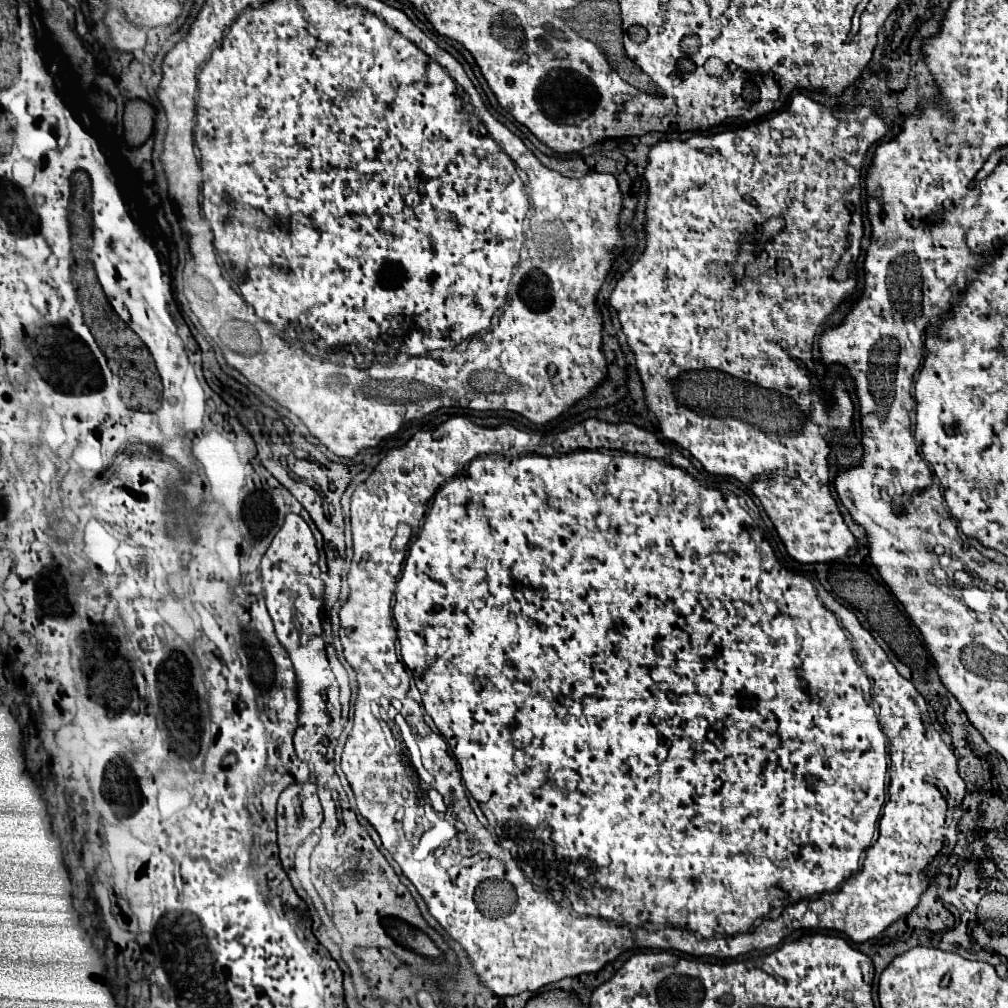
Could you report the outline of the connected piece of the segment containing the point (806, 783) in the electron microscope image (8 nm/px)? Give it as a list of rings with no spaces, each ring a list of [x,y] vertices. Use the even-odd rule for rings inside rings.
[[[451,416],[451,417],[449,417],[449,419],[447,419],[447,420],[446,420],[446,421],[445,421],[445,422],[444,422],[444,424],[440,424],[440,426],[438,426],[438,428],[436,428],[436,430],[432,430],[432,432],[416,432],[416,434],[414,434],[414,436],[412,436],[412,438],[410,438],[410,440],[408,440],[408,444],[404,444],[404,446],[402,446],[402,448],[392,448],[392,450],[388,450],[388,454],[385,454],[385,456],[384,456],[384,458],[383,458],[383,459],[382,459],[382,462],[380,462],[380,464],[378,464],[378,466],[376,466],[376,468],[374,468],[374,472],[372,472],[372,474],[370,474],[370,476],[368,476],[368,478],[366,478],[366,480],[364,480],[364,482],[362,482],[362,484],[360,484],[360,486],[358,486],[358,488],[356,488],[356,490],[354,490],[354,494],[352,494],[352,504],[350,504],[350,506],[352,506],[352,512],[350,512],[350,514],[352,514],[352,516],[350,516],[350,526],[352,526],[352,538],[354,538],[354,558],[352,558],[352,566],[350,566],[350,572],[348,572],[348,584],[350,584],[350,596],[348,596],[348,602],[346,602],[346,604],[344,604],[344,606],[342,606],[342,610],[340,610],[340,624],[342,624],[342,630],[340,630],[340,640],[342,640],[342,646],[344,646],[344,656],[346,656],[346,660],[348,660],[348,662],[350,662],[350,664],[352,664],[352,668],[354,668],[354,670],[356,670],[356,672],[358,672],[358,698],[356,698],[356,710],[354,710],[354,728],[352,728],[352,734],[350,734],[350,738],[348,738],[348,740],[346,740],[346,746],[344,746],[344,752],[342,752],[342,764],[340,764],[340,766],[342,766],[342,772],[344,772],[344,774],[346,774],[346,778],[348,778],[348,782],[350,782],[350,786],[352,786],[352,790],[354,790],[354,796],[356,796],[356,804],[358,804],[358,810],[360,810],[360,814],[362,814],[362,816],[364,816],[364,818],[366,818],[366,820],[368,820],[368,822],[370,822],[370,824],[372,824],[372,826],[374,826],[374,830],[376,830],[376,832],[378,832],[378,834],[380,834],[380,838],[382,838],[382,846],[384,846],[384,848],[386,848],[386,850],[388,850],[388,852],[390,852],[390,856],[392,856],[392,858],[394,858],[394,860],[396,860],[396,862],[398,862],[398,866],[400,866],[400,868],[402,868],[402,872],[404,872],[404,876],[406,876],[406,878],[408,878],[408,880],[410,880],[410,882],[412,882],[412,884],[414,884],[414,886],[416,886],[416,890],[418,890],[418,894],[420,894],[420,896],[422,896],[422,898],[424,898],[424,902],[426,902],[426,906],[428,906],[428,910],[430,910],[430,914],[432,914],[432,916],[434,916],[434,918],[436,918],[436,920],[438,920],[438,922],[440,922],[440,926],[442,926],[442,928],[444,928],[444,930],[446,930],[446,932],[448,932],[448,936],[450,936],[450,938],[452,938],[452,940],[456,940],[456,942],[458,942],[458,944],[460,944],[460,946],[462,946],[462,948],[464,948],[464,952],[466,952],[466,954],[468,954],[468,960],[470,960],[470,964],[472,964],[472,972],[474,972],[474,974],[476,974],[476,976],[478,976],[478,978],[480,978],[480,982],[482,982],[482,984],[484,984],[484,986],[486,986],[486,988],[488,988],[488,990],[492,990],[492,992],[494,992],[494,994],[496,994],[496,996],[512,996],[512,994],[520,994],[520,992],[524,992],[524,990],[530,990],[530,992],[536,992],[536,990],[538,990],[538,988],[542,988],[542,986],[546,986],[546,984],[552,984],[552,982],[558,982],[558,980],[562,980],[562,978],[566,978],[566,976],[578,976],[578,974],[584,974],[584,970],[586,970],[586,972],[598,972],[598,970],[600,970],[600,968],[604,968],[604,966],[606,966],[606,964],[608,964],[608,962],[612,962],[612,960],[614,960],[614,958],[618,958],[618,956],[620,956],[620,954],[622,954],[622,952],[626,952],[626,950],[632,950],[632,948],[660,948],[660,950],[678,950],[678,952],[684,952],[684,954],[690,954],[690,956],[696,956],[696,958],[700,958],[700,956],[712,956],[712,958],[720,958],[720,960],[724,960],[724,958],[728,958],[728,956],[730,956],[730,958],[734,958],[734,956],[738,956],[738,954],[746,954],[746,952],[750,952],[750,950],[762,950],[762,948],[768,948],[768,946],[776,946],[776,944],[780,944],[780,942],[782,942],[782,938],[784,938],[784,936],[786,936],[786,934],[788,934],[788,932],[790,932],[790,930],[794,930],[794,928],[816,928],[816,930],[838,930],[838,932],[844,932],[844,934],[846,934],[846,936],[850,936],[850,938],[852,938],[852,940],[854,940],[854,942],[866,942],[866,940],[870,940],[870,938],[874,938],[874,936],[878,936],[878,934],[880,934],[880,932],[882,932],[882,930],[886,930],[886,928],[888,928],[888,926],[890,926],[890,924],[892,924],[892,922],[896,922],[896,920],[898,920],[898,918],[900,918],[900,916],[906,916],[906,914],[908,914],[908,912],[910,912],[910,910],[912,910],[912,908],[914,908],[914,906],[916,906],[916,904],[918,904],[918,898],[920,898],[920,894],[922,894],[922,892],[924,892],[924,878],[922,878],[922,873],[923,873],[923,871],[924,871],[924,870],[925,870],[925,868],[926,868],[926,867],[927,867],[927,866],[928,866],[928,862],[930,862],[930,860],[932,860],[932,858],[934,858],[934,856],[936,856],[936,854],[938,854],[938,852],[940,852],[940,850],[942,850],[942,846],[944,846],[944,840],[946,840],[946,810],[948,810],[948,802],[946,802],[946,800],[948,800],[948,798],[952,798],[952,800],[954,800],[954,802],[958,802],[958,804],[960,804],[960,802],[962,802],[962,798],[964,798],[964,792],[966,792],[966,784],[964,784],[964,780],[962,780],[962,778],[960,778],[960,776],[958,776],[958,762],[956,762],[956,758],[954,758],[954,754],[952,754],[952,750],[950,750],[950,748],[948,748],[948,746],[946,746],[946,744],[944,744],[944,742],[942,742],[942,738],[940,738],[940,734],[938,734],[938,732],[936,732],[936,729],[935,729],[935,728],[934,728],[934,727],[933,727],[933,723],[932,723],[932,719],[931,719],[931,717],[930,717],[930,714],[929,714],[929,712],[928,712],[928,709],[927,709],[927,706],[926,706],[926,705],[927,705],[927,703],[926,703],[926,701],[925,701],[925,699],[924,699],[924,698],[923,698],[923,696],[922,696],[922,694],[920,694],[920,692],[918,692],[918,690],[916,690],[916,688],[914,688],[914,684],[912,684],[912,682],[910,682],[910,680],[906,680],[906,678],[902,678],[902,676],[900,676],[900,674],[898,674],[898,670],[896,670],[896,668],[894,668],[894,664],[892,664],[892,662],[890,662],[890,658],[888,658],[888,656],[886,656],[886,652],[884,652],[884,650],[882,650],[882,648],[880,648],[880,646],[878,646],[878,642],[876,642],[876,640],[874,640],[874,638],[872,638],[872,634],[870,634],[870,632],[868,632],[868,630],[866,630],[866,628],[862,628],[862,624],[860,624],[860,622],[858,622],[858,618],[856,618],[856,614],[854,614],[854,612],[850,612],[850,610],[848,610],[848,608],[846,608],[846,606],[842,606],[842,604],[840,604],[840,602],[838,602],[838,600],[834,600],[834,596],[832,596],[832,594],[830,594],[830,592],[828,592],[828,590],[826,590],[826,588],[824,588],[824,586],[822,586],[822,584],[816,584],[816,588],[818,588],[818,594],[816,594],[816,588],[814,588],[814,586],[812,586],[812,584],[810,584],[810,580],[808,580],[808,578],[806,578],[806,576],[802,576],[802,574],[796,574],[796,572],[790,572],[790,570],[786,570],[786,568],[784,568],[784,566],[782,566],[782,563],[781,563],[781,562],[779,562],[779,559],[778,559],[778,558],[777,558],[777,556],[774,556],[774,552],[772,552],[772,546],[770,546],[770,544],[768,544],[768,540],[766,540],[766,538],[764,538],[764,532],[762,532],[762,530],[760,530],[760,528],[758,528],[758,526],[756,526],[756,525],[755,525],[755,523],[754,523],[754,520],[752,520],[752,516],[750,516],[750,514],[748,514],[748,512],[746,512],[746,510],[744,510],[744,508],[742,508],[742,506],[740,506],[740,504],[739,504],[739,503],[738,503],[738,498],[736,498],[736,496],[734,496],[734,494],[726,494],[726,496],[724,496],[724,495],[723,495],[723,494],[722,494],[722,492],[720,492],[720,490],[716,490],[716,488],[710,488],[710,490],[706,490],[706,488],[702,488],[702,486],[700,486],[700,484],[698,484],[698,480],[694,480],[694,478],[692,478],[692,476],[690,476],[690,474],[688,474],[688,472],[684,472],[684,470],[682,470],[682,468],[676,468],[676,466],[672,466],[672,464],[668,464],[668,462],[664,462],[664,456],[666,456],[666,454],[670,454],[670,452],[672,452],[672,448],[668,448],[668,446],[664,446],[664,444],[662,444],[662,442],[660,442],[660,440],[658,440],[658,438],[656,438],[656,436],[654,436],[654,434],[652,434],[652,432],[648,432],[648,430],[644,430],[644,428],[638,428],[638,426],[634,426],[634,424],[630,424],[630,422],[618,422],[618,424],[612,424],[612,422],[604,422],[604,420],[598,420],[598,418],[588,418],[588,420],[584,420],[584,422],[580,422],[580,424],[578,424],[578,426],[574,426],[574,428],[568,428],[568,430],[564,430],[564,431],[562,431],[562,432],[559,432],[559,433],[557,433],[557,434],[555,434],[555,433],[545,433],[545,434],[543,434],[543,433],[539,433],[539,432],[535,432],[535,431],[522,431],[522,430],[519,430],[519,429],[518,429],[518,428],[514,428],[514,426],[513,426],[513,425],[511,425],[511,424],[509,424],[509,423],[504,423],[504,424],[502,424],[502,425],[501,425],[501,426],[497,426],[497,427],[492,427],[492,428],[491,428],[491,427],[482,427],[482,426],[478,426],[478,424],[474,424],[474,422],[472,422],[472,421],[471,421],[471,420],[470,420],[470,418],[468,418],[468,417],[467,417],[467,416]],[[598,448],[610,448],[610,450],[624,450],[624,452],[636,452],[636,454],[614,454],[614,456],[612,456],[612,454],[602,454],[602,452],[600,452],[600,450],[598,450]],[[484,454],[502,454],[502,456],[492,456],[492,458],[478,458],[478,456],[484,456]],[[370,494],[386,494],[386,498],[388,498],[388,496],[400,496],[400,498],[398,498],[398,506],[396,506],[396,498],[388,498],[388,500],[390,500],[390,502],[388,502],[388,500],[386,500],[386,504],[384,504],[384,506],[382,506],[382,508],[380,508],[380,514],[376,514],[376,506],[374,506],[374,510],[372,510],[372,508],[370,508],[370,498],[368,498],[368,496],[370,496]],[[430,496],[434,496],[434,498],[432,498],[432,504],[430,504],[430,510],[428,510],[428,514],[426,514],[426,518],[424,518],[424,526],[422,526],[422,530],[420,530],[420,534],[418,534],[418,536],[416,536],[416,540],[414,540],[414,539],[415,539],[415,534],[416,534],[416,533],[417,533],[417,532],[418,532],[418,524],[420,524],[420,518],[422,518],[422,516],[424,516],[424,512],[426,512],[426,502],[428,502],[428,500],[430,500]],[[390,508],[402,508],[402,510],[398,510],[398,512],[400,512],[400,516],[398,516],[398,514],[396,514],[396,516],[392,516],[392,514],[390,514]],[[400,522],[406,522],[406,524],[408,524],[408,526],[410,526],[410,528],[412,528],[412,530],[413,530],[413,531],[412,531],[412,536],[411,536],[411,540],[414,540],[414,542],[412,542],[412,546],[410,546],[410,550],[408,550],[408,558],[406,558],[406,564],[404,564],[404,572],[402,572],[402,578],[400,578],[400,582],[398,582],[398,586],[396,586],[396,584],[397,584],[397,581],[398,581],[398,577],[399,577],[399,575],[400,575],[400,573],[401,573],[401,570],[402,570],[402,562],[404,562],[404,552],[400,552],[400,550],[392,550],[392,548],[390,548],[390,542],[392,542],[392,538],[394,538],[394,534],[396,534],[396,528],[398,528],[398,524],[400,524]],[[394,590],[396,590],[396,604],[394,604],[394,618],[396,618],[396,628],[394,628],[394,624],[392,624],[392,596],[394,596]],[[832,612],[834,612],[834,614],[836,614],[836,616],[838,616],[838,618],[840,618],[840,622],[842,622],[842,626],[844,626],[844,628],[846,628],[846,630],[848,630],[848,632],[850,632],[850,636],[852,636],[852,642],[850,642],[850,640],[848,640],[848,636],[846,636],[846,634],[844,634],[844,630],[842,630],[842,628],[840,628],[840,622],[838,622],[838,618],[836,618],[836,616],[834,616],[834,614],[832,614]],[[396,630],[398,630],[398,642],[400,642],[400,648],[402,648],[402,650],[400,650],[400,652],[402,652],[402,660],[404,660],[404,664],[406,664],[406,666],[408,666],[408,668],[410,668],[410,672],[412,672],[412,676],[414,676],[414,682],[416,682],[416,686],[418,686],[418,689],[417,689],[417,687],[416,687],[416,686],[415,686],[415,684],[414,684],[414,683],[413,683],[413,682],[411,682],[411,687],[410,687],[410,690],[409,690],[409,692],[408,692],[408,686],[410,686],[410,678],[412,678],[412,677],[411,677],[411,675],[410,675],[410,674],[409,674],[409,673],[408,673],[408,672],[407,672],[407,670],[406,670],[406,668],[405,668],[405,666],[404,666],[404,664],[403,664],[403,663],[402,663],[402,662],[401,662],[401,661],[400,661],[400,660],[399,660],[399,659],[398,659],[398,656],[396,656],[396,641],[397,641],[397,632],[396,632]],[[868,678],[872,678],[872,680],[874,680],[874,700],[876,700],[876,702],[878,702],[878,704],[880,704],[880,718],[886,718],[886,726],[882,726],[882,727],[881,727],[881,725],[880,725],[880,722],[879,722],[879,719],[878,719],[878,716],[876,716],[876,712],[874,712],[874,700],[872,700],[872,692],[870,692],[870,680],[868,680]],[[420,694],[422,694],[422,704],[424,704],[424,708],[426,708],[426,711],[425,711],[425,710],[424,710],[424,708],[423,708],[423,706],[422,706],[422,705],[421,705],[421,707],[420,707],[420,704],[419,704],[419,703],[418,703],[418,702],[416,702],[416,701],[415,701],[415,700],[413,700],[413,699],[411,699],[411,698],[414,698],[414,699],[421,699],[421,695],[420,695]],[[408,714],[422,714],[422,719],[423,719],[423,718],[424,718],[424,720],[425,720],[425,722],[426,722],[426,723],[427,723],[427,724],[428,724],[428,726],[430,726],[430,728],[432,728],[432,730],[434,730],[434,732],[439,732],[439,730],[440,730],[440,734],[442,734],[442,736],[444,736],[444,740],[446,740],[446,742],[447,742],[447,743],[448,743],[448,746],[449,746],[449,752],[450,752],[450,754],[451,754],[451,756],[452,756],[452,757],[453,757],[453,758],[455,758],[455,760],[456,760],[456,761],[457,761],[457,764],[458,764],[458,766],[459,766],[459,770],[460,770],[460,773],[461,773],[461,778],[462,778],[462,782],[463,782],[463,785],[464,785],[464,787],[465,787],[465,788],[464,788],[464,792],[466,792],[466,798],[467,798],[467,797],[468,797],[468,800],[469,800],[469,801],[468,801],[468,806],[466,806],[466,808],[448,808],[448,806],[446,806],[446,802],[444,802],[444,796],[442,796],[442,794],[440,794],[440,792],[438,792],[438,790],[436,790],[436,788],[434,788],[434,776],[432,776],[432,774],[430,774],[430,772],[428,772],[428,770],[426,770],[426,768],[424,768],[424,764],[422,764],[422,752],[420,752],[420,746],[418,746],[418,742],[416,742],[416,738],[414,738],[414,734],[412,734],[412,728],[410,728],[410,722],[408,722]],[[879,818],[880,818],[880,836],[878,836],[878,839],[877,839],[877,840],[876,840],[876,841],[872,841],[872,840],[873,840],[873,836],[874,836],[874,833],[875,833],[875,828],[876,828],[876,826],[878,826],[878,821],[879,821]],[[489,824],[490,824],[490,826],[492,826],[492,828],[494,828],[494,832],[496,832],[496,836],[498,836],[498,840],[500,840],[500,844],[502,844],[502,846],[504,846],[504,848],[502,848],[502,846],[500,846],[500,844],[498,844],[498,842],[497,842],[497,841],[496,841],[496,840],[495,840],[495,838],[494,838],[494,837],[493,837],[493,835],[492,835],[492,834],[491,834],[491,833],[490,833],[490,832],[489,832],[489,831],[488,831],[488,830],[487,830],[487,829],[486,829],[486,828],[488,828],[488,827],[489,827]],[[582,826],[586,826],[586,830],[594,830],[594,838],[590,838],[590,834],[586,834],[586,830],[582,830]],[[574,842],[594,842],[594,846],[574,846]],[[869,847],[870,847],[870,848],[874,848],[874,850],[872,850],[872,852],[874,852],[874,854],[876,854],[876,856],[882,856],[882,860],[892,860],[892,862],[900,862],[900,864],[902,864],[902,862],[906,862],[906,864],[910,864],[910,866],[904,866],[904,868],[906,868],[906,870],[900,870],[900,872],[896,872],[896,866],[864,866],[864,868],[860,868],[860,857],[861,857],[861,854],[862,854],[862,853],[863,853],[863,852],[864,852],[864,851],[865,851],[865,853],[866,853],[866,854],[868,854],[868,852],[870,852],[870,848],[869,848]],[[526,878],[528,878],[528,880],[530,880],[530,882],[532,882],[532,884],[534,884],[534,886],[540,886],[540,888],[542,888],[542,890],[544,890],[544,892],[546,892],[546,894],[548,894],[548,896],[552,896],[552,898],[554,898],[554,900],[556,900],[556,902],[554,902],[554,900],[552,900],[552,898],[548,898],[548,896],[546,896],[546,894],[542,894],[542,892],[540,892],[540,890],[538,890],[538,888],[534,888],[534,886],[532,886],[532,884],[530,884],[530,882],[528,882],[528,880],[526,880]],[[814,894],[820,894],[820,896],[818,896],[818,898],[816,898],[816,900],[808,900],[808,902],[804,902],[804,904],[796,904],[796,902],[798,902],[798,900],[804,900],[804,898],[810,898],[810,896],[814,896]],[[780,906],[788,906],[788,908],[784,908],[784,910],[782,910],[782,914],[780,914],[780,916],[778,916],[778,918],[764,918],[764,920],[762,920],[762,922],[760,922],[760,924],[758,924],[758,926],[756,926],[756,928],[752,928],[752,930],[750,930],[750,926],[752,926],[752,924],[754,924],[754,922],[756,922],[756,920],[758,920],[758,918],[762,918],[762,916],[766,916],[766,914],[768,914],[768,912],[770,912],[770,910],[772,910],[772,908],[780,908]],[[609,920],[614,920],[614,922],[624,922],[624,924],[628,924],[628,925],[630,925],[630,926],[640,926],[640,927],[644,927],[644,926],[645,926],[645,924],[646,924],[646,923],[647,923],[647,922],[654,922],[654,924],[656,924],[656,925],[657,925],[657,926],[661,926],[661,925],[663,925],[663,924],[668,924],[668,925],[670,925],[670,926],[678,926],[678,928],[660,928],[660,930],[656,930],[656,932],[648,932],[648,930],[638,930],[638,932],[632,932],[632,930],[630,930],[630,928],[628,928],[628,926],[618,926],[618,924],[614,924],[614,922],[610,922],[610,921],[609,921]],[[716,934],[736,934],[736,936],[726,936],[726,938],[712,938],[712,936],[716,936]]]

